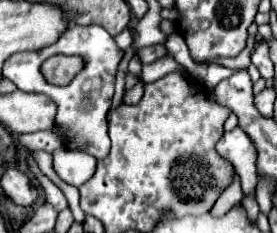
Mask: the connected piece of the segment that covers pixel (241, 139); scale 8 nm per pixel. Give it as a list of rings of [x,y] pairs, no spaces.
[[[238,126],[232,132],[224,132],[220,142],[216,144],[216,152],[228,160],[234,170],[238,170],[242,178],[242,190],[244,194],[254,194],[258,172],[256,172],[256,148],[252,146],[252,140],[244,130]]]

